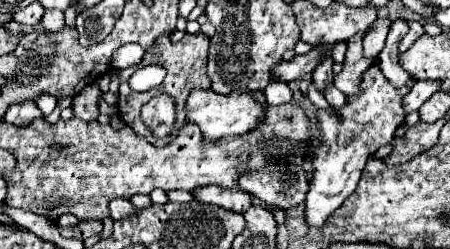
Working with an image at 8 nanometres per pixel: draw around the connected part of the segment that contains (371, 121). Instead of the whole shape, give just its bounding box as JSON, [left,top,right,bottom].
[305,66,411,226]

